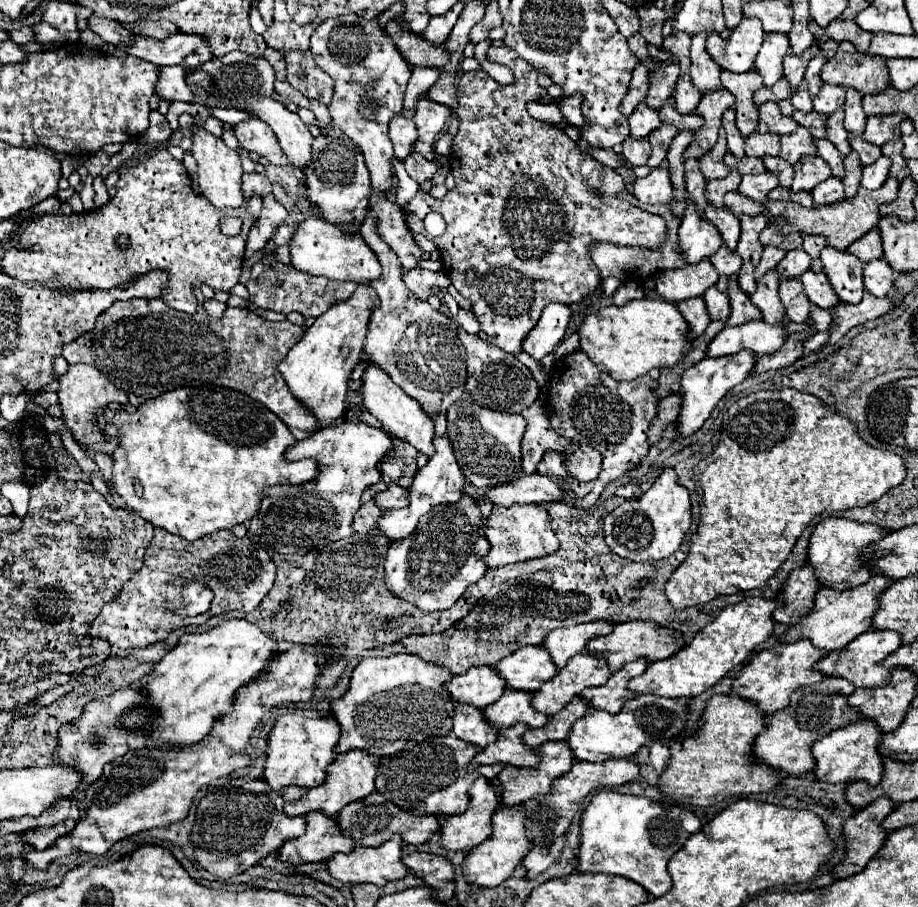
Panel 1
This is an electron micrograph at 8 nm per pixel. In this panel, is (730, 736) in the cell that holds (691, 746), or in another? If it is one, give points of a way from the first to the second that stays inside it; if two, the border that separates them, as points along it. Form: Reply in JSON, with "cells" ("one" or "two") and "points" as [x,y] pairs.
{"cells":"one","points":[[715,742]]}

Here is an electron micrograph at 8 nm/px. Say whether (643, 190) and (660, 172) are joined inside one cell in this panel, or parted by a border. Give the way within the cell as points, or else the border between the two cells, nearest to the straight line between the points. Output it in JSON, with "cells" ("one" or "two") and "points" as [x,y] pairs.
{"cells":"one","points":[[651,190]]}

